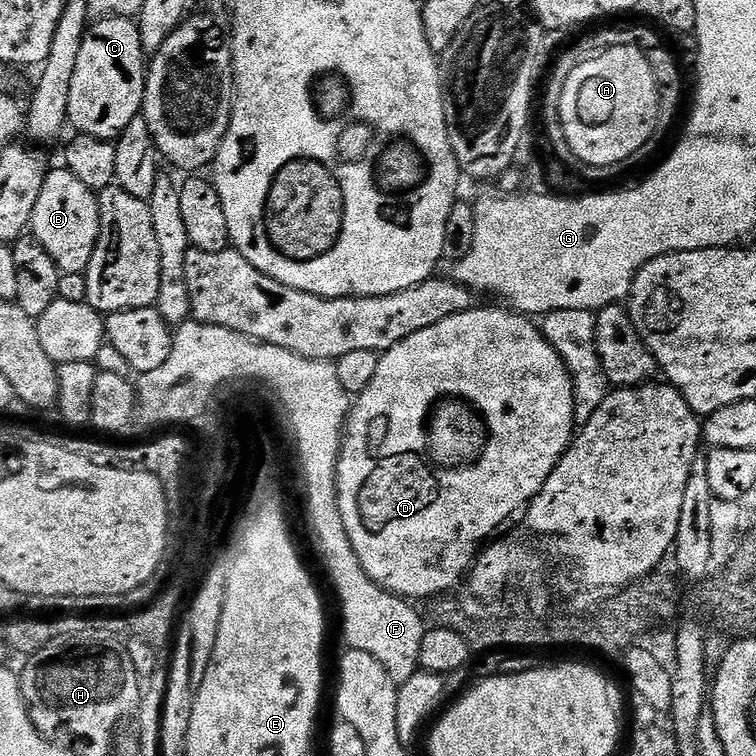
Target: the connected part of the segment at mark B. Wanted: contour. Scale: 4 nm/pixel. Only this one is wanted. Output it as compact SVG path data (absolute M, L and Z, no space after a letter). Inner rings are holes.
M54 167L47 173L37 204L30 213L31 235L48 252L61 273L80 272L98 252L100 243L100 202L67 167Z

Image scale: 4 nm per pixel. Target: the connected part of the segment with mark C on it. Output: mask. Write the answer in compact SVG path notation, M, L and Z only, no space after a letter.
M105 16L103 19L97 19L84 33L84 41L78 50L78 62L74 62L74 76L70 78L70 88L68 94L68 119L67 123L76 127L75 131L81 136L93 136L99 140L115 141L134 122L136 116L141 115L144 106L144 81L146 79L146 53L142 46L140 30L135 19L128 19L122 16Z

